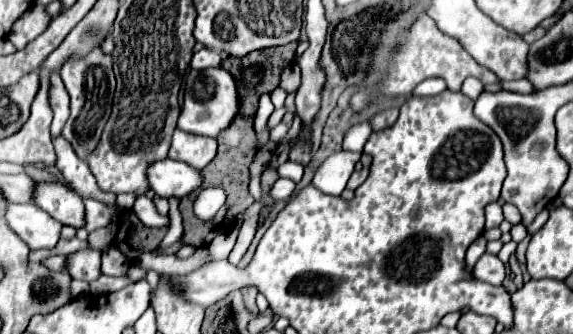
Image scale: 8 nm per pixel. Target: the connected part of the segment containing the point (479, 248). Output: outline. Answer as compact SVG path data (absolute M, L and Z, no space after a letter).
M481 234L467 249L467 255L465 255L465 263L467 263L467 271L473 271L477 259L483 255L486 251L487 240L483 234Z

